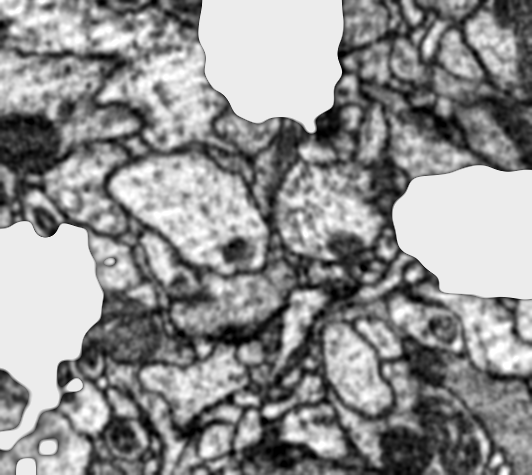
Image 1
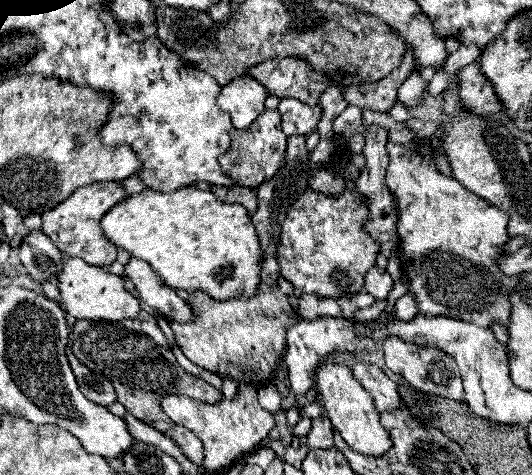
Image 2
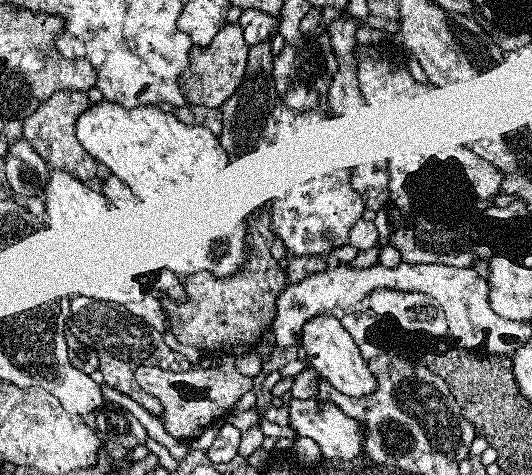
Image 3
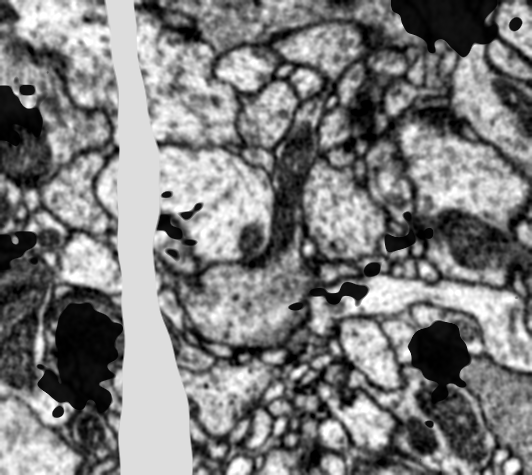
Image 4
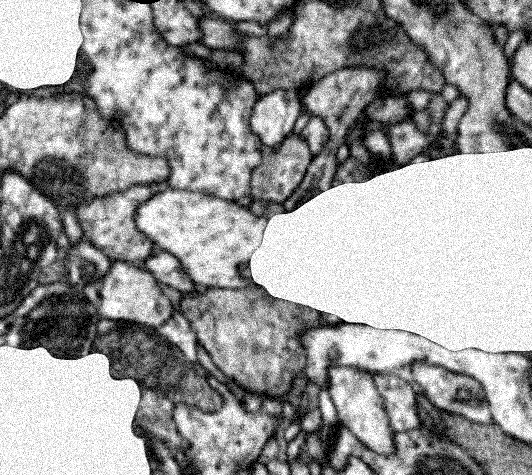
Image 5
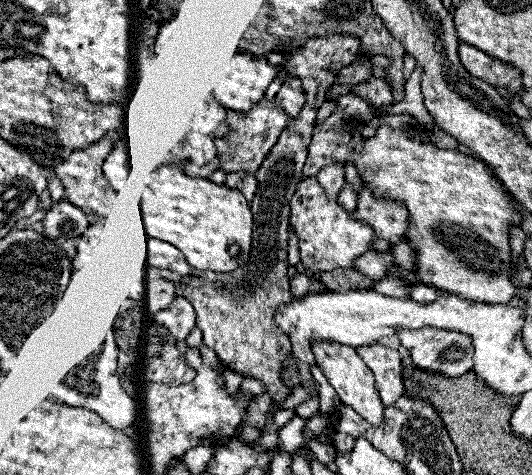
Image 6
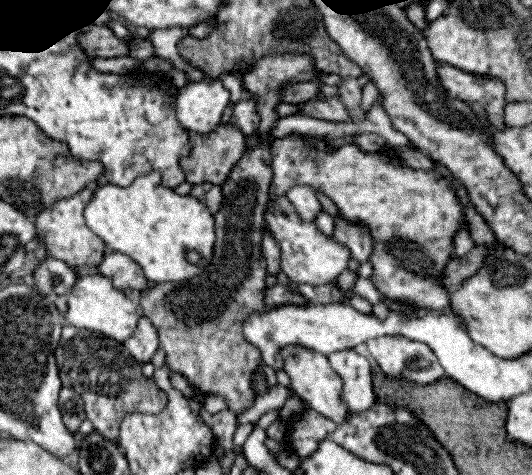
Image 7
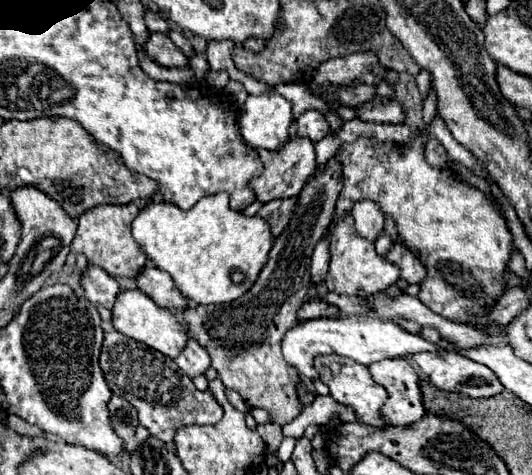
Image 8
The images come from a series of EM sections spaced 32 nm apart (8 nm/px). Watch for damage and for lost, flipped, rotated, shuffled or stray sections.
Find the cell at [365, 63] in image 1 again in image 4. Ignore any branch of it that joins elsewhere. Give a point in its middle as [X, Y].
[383, 62]

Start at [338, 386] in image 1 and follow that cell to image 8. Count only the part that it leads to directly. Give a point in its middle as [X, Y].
[351, 385]

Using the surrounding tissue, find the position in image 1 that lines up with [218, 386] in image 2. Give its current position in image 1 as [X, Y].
[193, 350]

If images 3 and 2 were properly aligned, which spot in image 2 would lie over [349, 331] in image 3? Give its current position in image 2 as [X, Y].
[361, 384]

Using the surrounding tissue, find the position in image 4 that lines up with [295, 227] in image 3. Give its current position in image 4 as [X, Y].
[321, 232]

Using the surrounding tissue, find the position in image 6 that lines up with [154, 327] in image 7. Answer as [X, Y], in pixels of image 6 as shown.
[194, 307]

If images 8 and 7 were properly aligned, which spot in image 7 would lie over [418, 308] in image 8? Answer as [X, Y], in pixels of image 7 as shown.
[369, 289]

